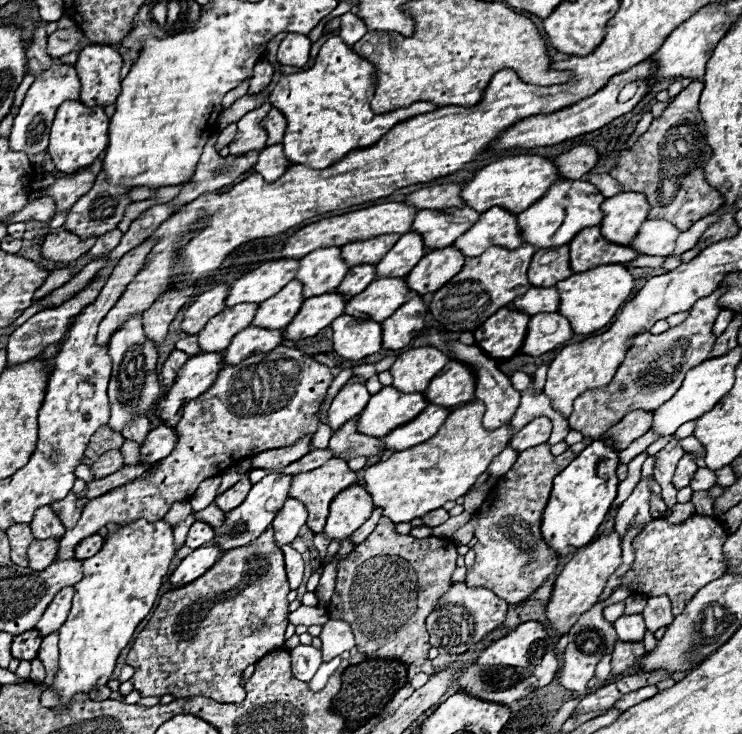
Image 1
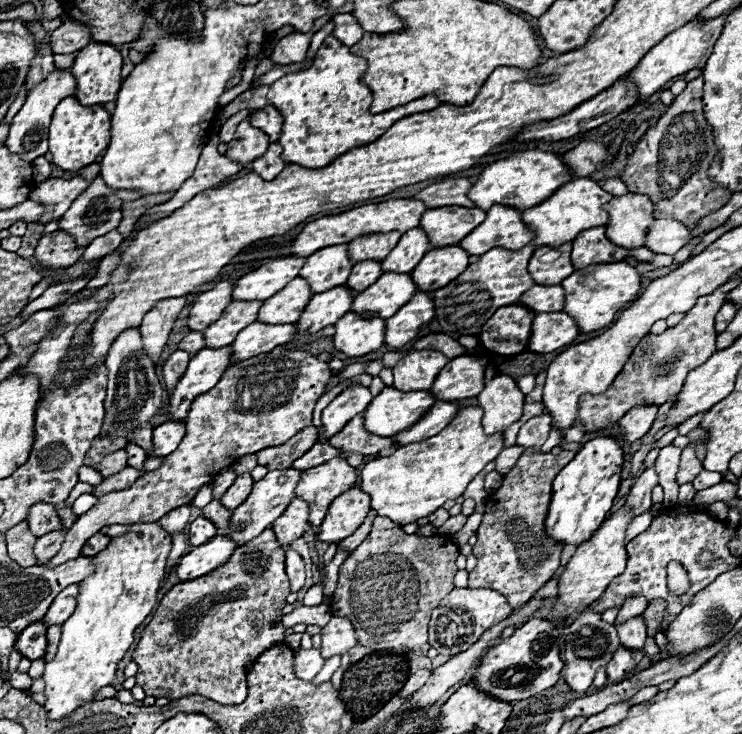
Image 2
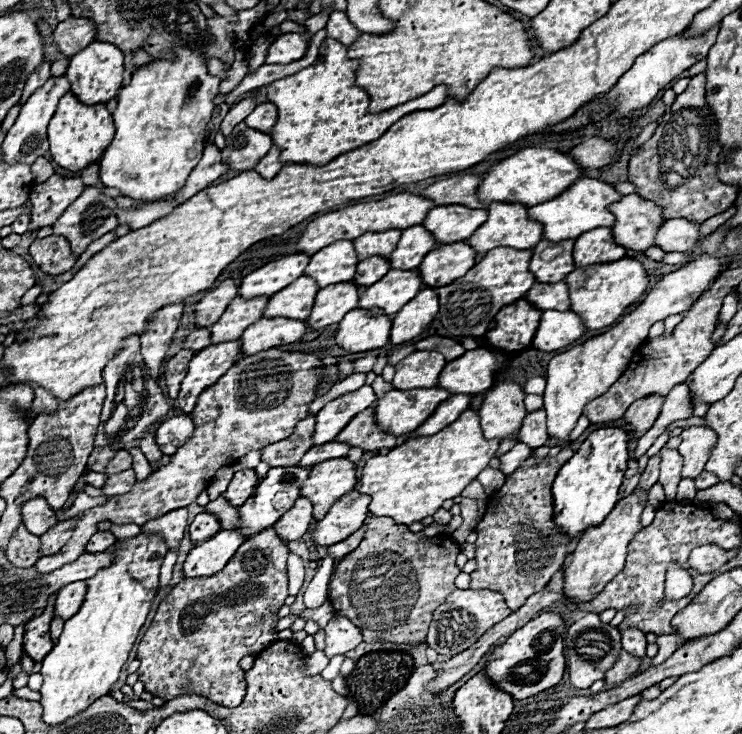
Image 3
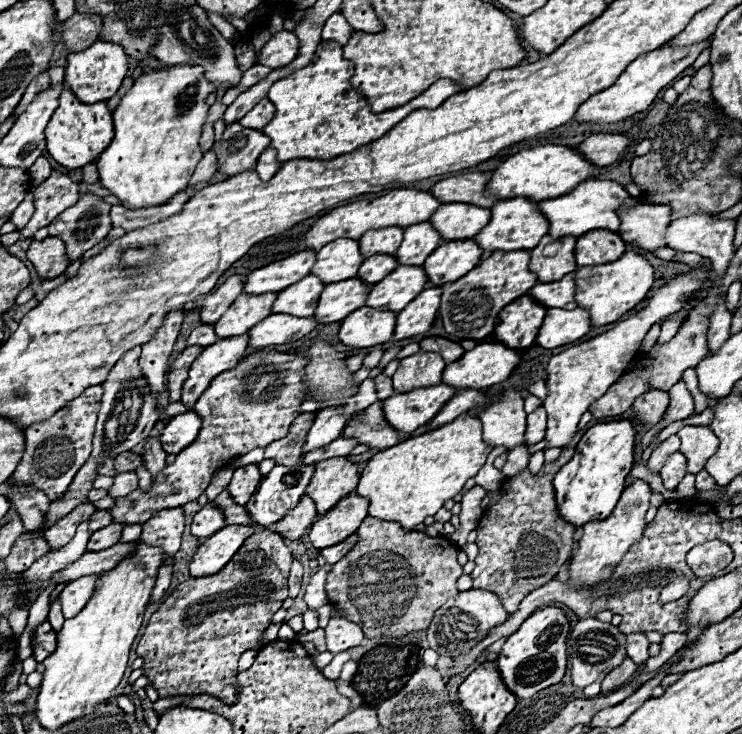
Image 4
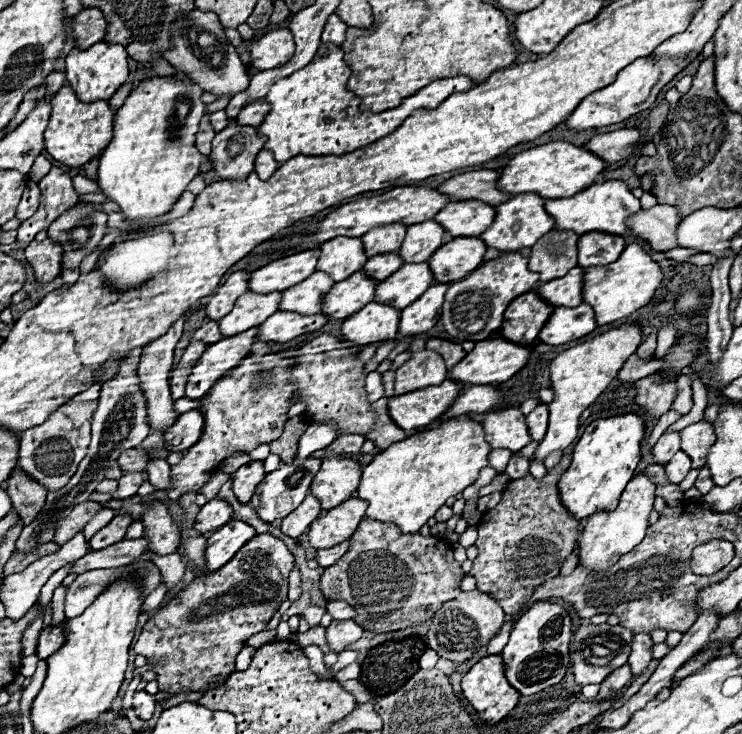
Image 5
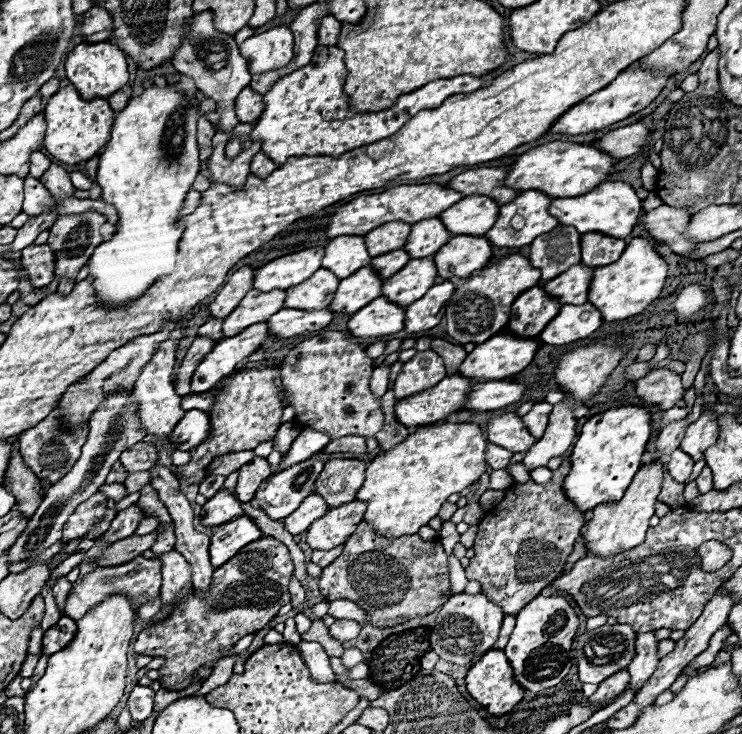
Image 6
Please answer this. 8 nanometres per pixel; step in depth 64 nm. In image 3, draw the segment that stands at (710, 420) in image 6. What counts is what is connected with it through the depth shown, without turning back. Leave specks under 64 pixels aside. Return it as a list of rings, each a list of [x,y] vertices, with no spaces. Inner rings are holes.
[[[706,426],[684,428],[680,436],[682,436],[682,444],[678,446],[678,450],[684,458],[682,476],[684,478],[696,478],[704,470],[704,464],[708,462],[710,452],[716,446],[718,438]]]

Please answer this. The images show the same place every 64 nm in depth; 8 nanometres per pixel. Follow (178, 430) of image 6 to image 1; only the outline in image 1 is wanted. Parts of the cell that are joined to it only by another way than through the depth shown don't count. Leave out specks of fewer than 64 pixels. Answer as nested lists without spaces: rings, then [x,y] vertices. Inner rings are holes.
[[[162,424],[162,426],[154,428],[148,436],[148,442],[144,446],[140,446],[142,462],[152,464],[152,462],[158,462],[158,460],[166,458],[174,450],[176,442],[178,442],[178,434],[176,434],[174,426]]]

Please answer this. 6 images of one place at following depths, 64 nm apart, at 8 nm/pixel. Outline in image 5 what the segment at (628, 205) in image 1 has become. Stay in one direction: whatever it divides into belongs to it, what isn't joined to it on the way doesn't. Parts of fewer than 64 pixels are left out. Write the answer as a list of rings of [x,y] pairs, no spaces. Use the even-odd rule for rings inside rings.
[[[658,204],[650,210],[640,210],[628,220],[628,234],[648,242],[652,250],[672,250],[678,248],[676,228],[682,216],[676,206]]]

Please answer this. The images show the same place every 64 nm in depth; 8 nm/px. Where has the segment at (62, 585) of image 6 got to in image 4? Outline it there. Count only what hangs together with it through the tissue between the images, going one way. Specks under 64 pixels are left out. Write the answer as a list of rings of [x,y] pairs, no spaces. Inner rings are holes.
[[[56,598],[50,606],[50,614],[48,614],[48,622],[52,624],[52,628],[58,632],[64,624],[64,616],[62,616],[62,608],[60,608],[60,600]]]

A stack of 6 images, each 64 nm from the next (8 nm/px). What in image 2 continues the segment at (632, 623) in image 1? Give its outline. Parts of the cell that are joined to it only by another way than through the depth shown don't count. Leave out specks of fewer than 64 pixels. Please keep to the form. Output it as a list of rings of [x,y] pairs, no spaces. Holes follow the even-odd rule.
[[[630,618],[624,624],[618,624],[618,636],[622,646],[632,650],[642,650],[646,642],[646,624],[642,618]]]

